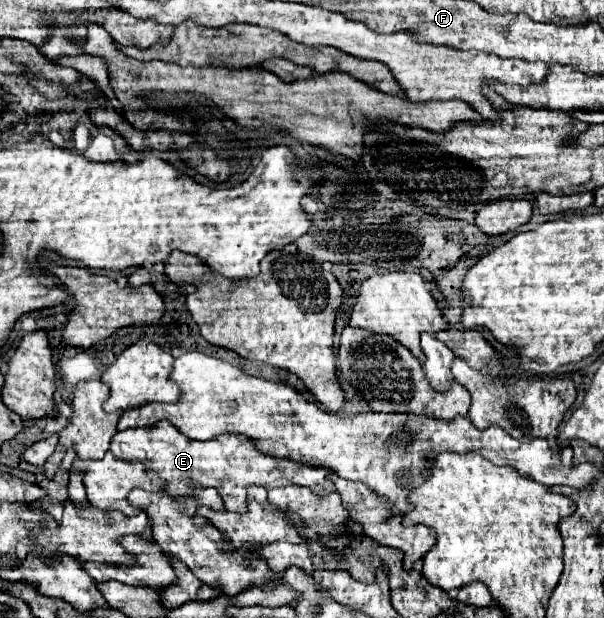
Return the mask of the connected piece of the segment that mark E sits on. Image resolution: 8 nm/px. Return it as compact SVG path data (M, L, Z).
M168 420L158 422L150 428L128 428L124 432L118 432L112 438L110 452L124 460L124 462L142 462L146 470L156 472L164 486L160 492L166 492L170 496L184 496L188 494L192 484L200 486L212 486L222 496L224 508L232 512L244 512L246 510L246 486L258 484L264 488L276 488L286 484L300 484L312 488L316 494L324 494L334 490L330 476L330 470L326 468L310 468L306 464L296 464L290 460L278 460L272 456L266 456L254 448L250 440L242 440L238 434L220 434L208 442L190 440L184 434L180 434Z

